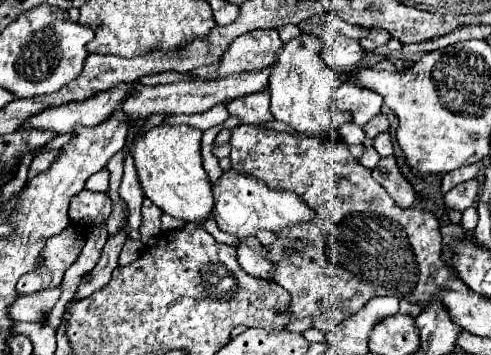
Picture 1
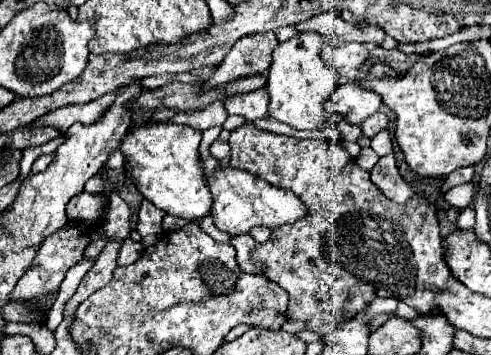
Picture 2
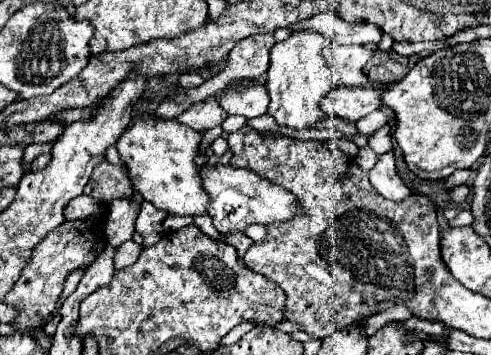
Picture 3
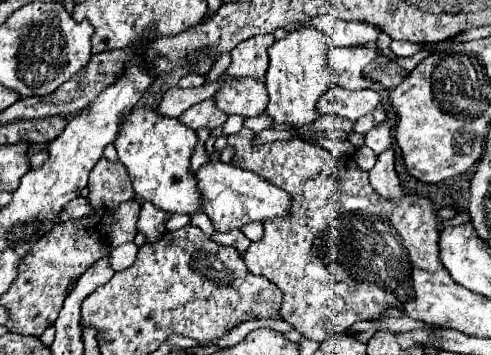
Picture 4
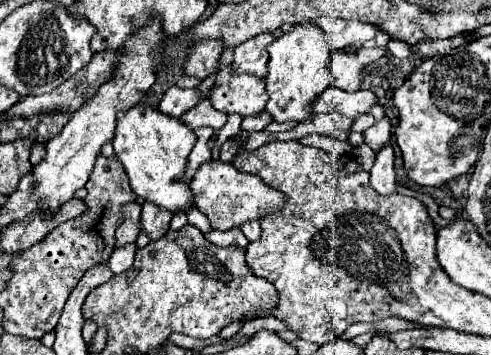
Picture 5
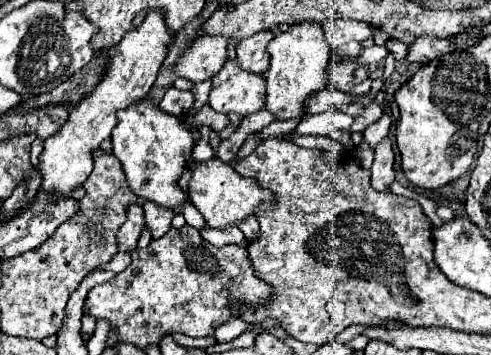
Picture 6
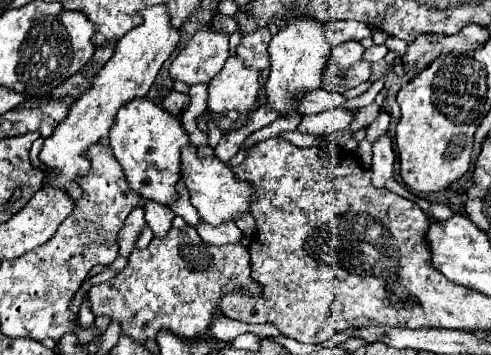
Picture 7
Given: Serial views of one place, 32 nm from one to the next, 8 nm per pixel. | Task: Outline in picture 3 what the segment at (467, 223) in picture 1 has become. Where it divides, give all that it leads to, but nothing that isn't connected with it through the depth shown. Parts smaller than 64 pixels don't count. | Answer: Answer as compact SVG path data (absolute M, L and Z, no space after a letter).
M465 208L459 211L457 216L448 221L451 227L471 226L474 222L474 217L469 208Z

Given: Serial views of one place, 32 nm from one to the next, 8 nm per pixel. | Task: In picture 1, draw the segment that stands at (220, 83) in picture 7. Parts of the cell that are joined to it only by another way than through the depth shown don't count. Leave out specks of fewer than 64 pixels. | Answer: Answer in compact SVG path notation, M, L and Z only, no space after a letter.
M254 92L252 96L240 96L240 100L230 100L226 110L242 120L242 124L260 126L262 122L270 122L270 92Z

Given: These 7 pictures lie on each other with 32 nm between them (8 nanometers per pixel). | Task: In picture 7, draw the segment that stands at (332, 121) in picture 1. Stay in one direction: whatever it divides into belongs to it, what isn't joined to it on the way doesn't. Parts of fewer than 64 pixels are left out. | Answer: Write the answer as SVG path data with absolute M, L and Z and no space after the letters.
M292 16L288 24L272 36L268 44L270 54L270 76L266 82L268 104L272 110L280 112L280 116L296 114L292 102L310 90L320 88L322 72L330 54L330 44L326 42L326 26L308 16Z

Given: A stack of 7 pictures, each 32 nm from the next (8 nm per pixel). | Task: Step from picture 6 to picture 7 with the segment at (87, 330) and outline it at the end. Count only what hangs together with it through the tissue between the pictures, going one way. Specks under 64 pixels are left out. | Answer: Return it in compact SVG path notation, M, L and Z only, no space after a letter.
M87 295L84 297L79 312L79 323L83 328L90 328L94 325L95 315L90 309Z

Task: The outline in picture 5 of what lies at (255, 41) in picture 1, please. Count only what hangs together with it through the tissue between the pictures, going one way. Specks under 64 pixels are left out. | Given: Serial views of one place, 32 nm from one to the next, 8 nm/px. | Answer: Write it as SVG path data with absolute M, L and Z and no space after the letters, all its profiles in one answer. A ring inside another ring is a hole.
M260 34L254 36L240 46L234 48L234 68L236 72L246 72L246 74L256 74L264 76L268 68L268 50L266 46L274 40L272 34ZM172 86L172 88L166 90L166 94L164 94L158 110L164 112L164 114L168 114L168 116L180 118L186 110L194 108L198 104L198 100L200 98L198 98L196 90L182 90L178 86Z

